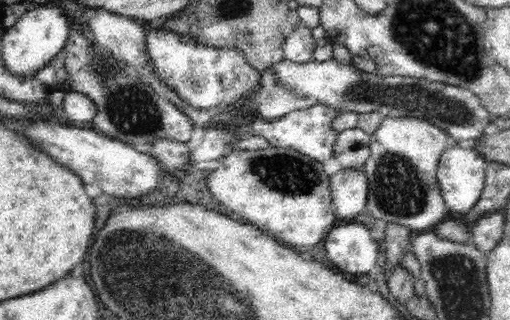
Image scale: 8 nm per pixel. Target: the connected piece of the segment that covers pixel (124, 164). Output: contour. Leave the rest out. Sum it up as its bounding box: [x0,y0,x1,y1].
[19,121,163,199]

